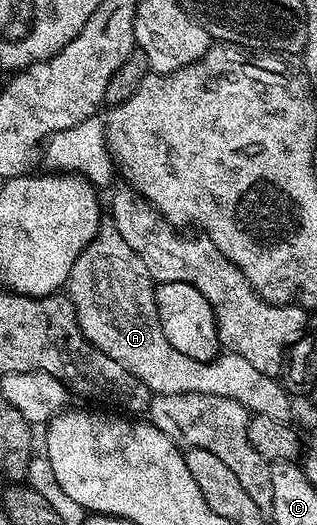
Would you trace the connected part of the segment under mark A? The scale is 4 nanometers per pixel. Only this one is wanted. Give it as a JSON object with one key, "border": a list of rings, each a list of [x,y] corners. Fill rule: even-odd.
{"border":[[[115,226],[101,227],[93,240],[78,254],[77,261],[69,272],[66,283],[68,301],[74,306],[78,326],[82,334],[94,347],[102,350],[114,362],[126,366],[136,380],[143,382],[155,395],[162,394],[218,394],[222,398],[234,398],[249,413],[269,416],[275,420],[284,420],[288,412],[288,396],[284,393],[285,385],[275,376],[262,374],[262,370],[250,366],[246,358],[225,351],[215,360],[198,362],[194,358],[186,358],[186,354],[178,354],[170,342],[166,342],[166,334],[162,334],[162,326],[158,322],[156,309],[156,284],[152,275],[146,270],[146,262],[126,246],[126,238],[118,234]]]}

